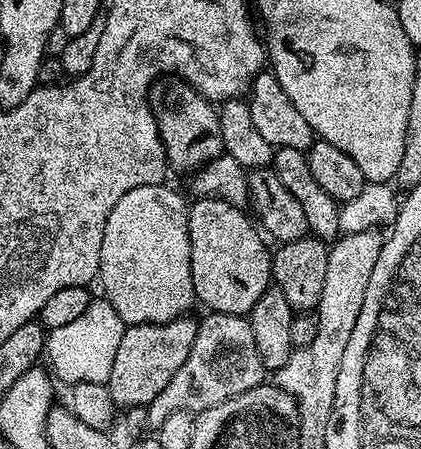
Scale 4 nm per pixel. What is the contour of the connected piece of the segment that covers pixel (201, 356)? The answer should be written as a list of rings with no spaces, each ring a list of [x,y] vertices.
[[[207,312],[206,318],[198,321],[196,339],[188,351],[188,359],[184,359],[184,364],[180,366],[180,371],[172,375],[172,380],[168,382],[168,387],[152,399],[152,403],[145,406],[146,423],[151,430],[158,430],[160,423],[172,415],[172,411],[188,411],[195,415],[203,413],[206,409],[216,407],[252,387],[263,384],[267,376],[267,369],[260,363],[260,355],[256,351],[256,338],[252,335],[252,327],[245,316],[236,313],[212,313]]]

